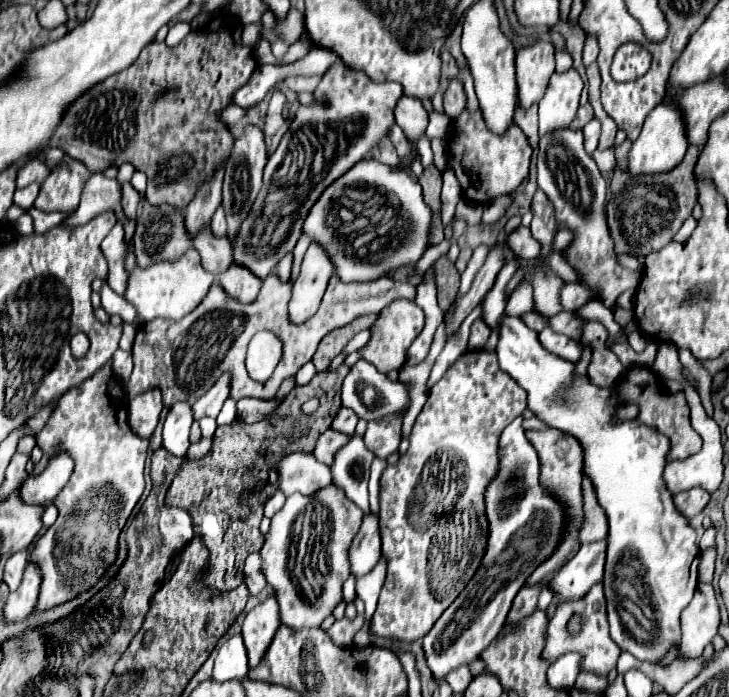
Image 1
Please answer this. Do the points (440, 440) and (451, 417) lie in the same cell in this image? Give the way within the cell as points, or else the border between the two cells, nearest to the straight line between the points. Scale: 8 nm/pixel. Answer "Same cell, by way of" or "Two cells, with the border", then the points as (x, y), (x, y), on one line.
Same cell, by way of (445, 429)

